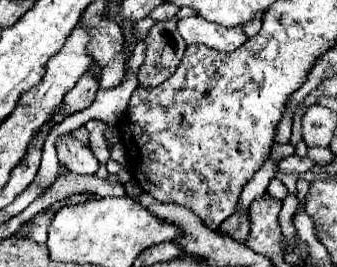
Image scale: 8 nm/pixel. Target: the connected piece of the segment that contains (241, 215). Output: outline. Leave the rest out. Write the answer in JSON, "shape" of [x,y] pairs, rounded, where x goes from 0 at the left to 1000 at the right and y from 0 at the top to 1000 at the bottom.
{"shape":[[[694,787],[694,801],[682,816],[671,816],[653,854],[647,854],[653,884],[677,884],[688,899],[706,906],[736,906],[742,884],[742,794],[718,794],[718,787]]]}

